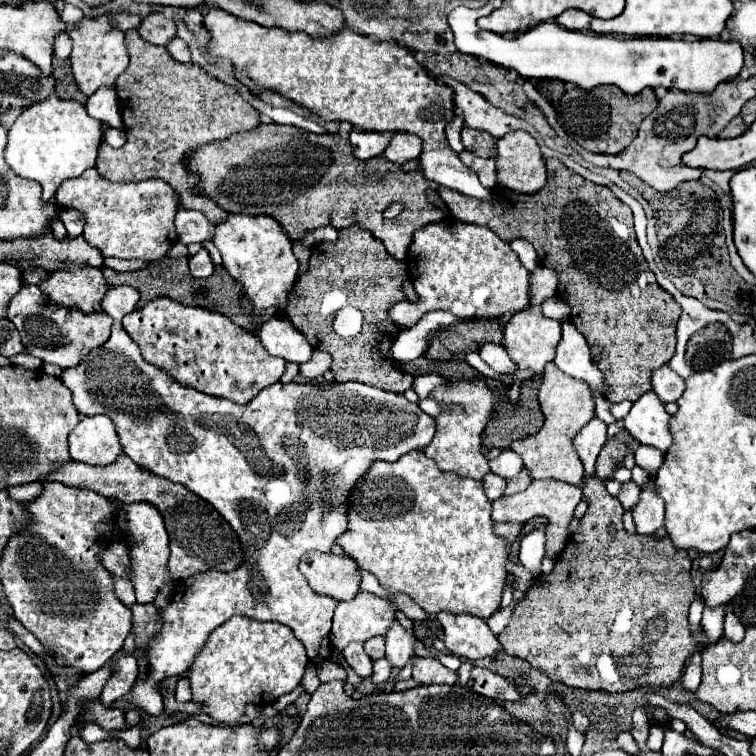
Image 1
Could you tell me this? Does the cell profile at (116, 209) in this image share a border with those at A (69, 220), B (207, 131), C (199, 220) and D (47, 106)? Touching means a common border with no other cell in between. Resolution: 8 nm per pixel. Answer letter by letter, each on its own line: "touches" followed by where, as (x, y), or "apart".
A: touches (80, 215)
B: touches (141, 180)
C: touches (174, 225)
D: touches (70, 178)

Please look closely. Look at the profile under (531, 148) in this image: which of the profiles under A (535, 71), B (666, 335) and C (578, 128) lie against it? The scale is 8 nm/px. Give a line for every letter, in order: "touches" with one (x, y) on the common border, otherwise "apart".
A: apart
B: touches (523, 193)
C: apart

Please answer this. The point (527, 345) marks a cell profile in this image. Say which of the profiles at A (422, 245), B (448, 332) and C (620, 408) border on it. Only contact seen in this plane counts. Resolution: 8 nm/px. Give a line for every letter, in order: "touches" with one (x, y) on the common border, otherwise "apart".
A: touches (522, 310)
B: touches (502, 334)
C: apart

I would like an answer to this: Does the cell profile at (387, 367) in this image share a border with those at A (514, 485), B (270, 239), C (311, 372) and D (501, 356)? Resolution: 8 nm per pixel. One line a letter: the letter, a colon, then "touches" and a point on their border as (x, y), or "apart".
A: apart
B: touches (290, 294)
C: touches (328, 353)
D: apart

